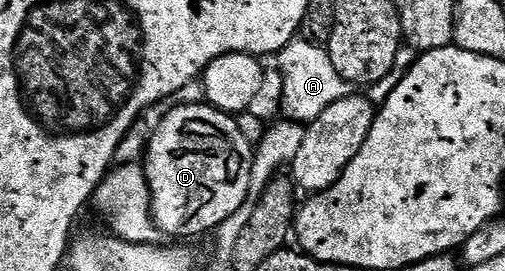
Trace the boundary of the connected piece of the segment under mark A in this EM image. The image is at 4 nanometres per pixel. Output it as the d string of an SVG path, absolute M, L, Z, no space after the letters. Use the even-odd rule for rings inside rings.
M295 39L283 47L277 54L278 69L282 72L282 113L287 121L309 123L315 121L332 103L351 96L352 87L332 67L329 52L313 41Z

